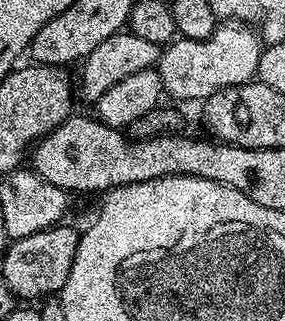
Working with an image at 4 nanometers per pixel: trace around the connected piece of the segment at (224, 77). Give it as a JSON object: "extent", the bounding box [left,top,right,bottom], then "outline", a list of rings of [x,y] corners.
{"extent":[156,24,263,102],"outline":[[[222,24],[212,32],[210,38],[202,42],[181,36],[175,37],[169,45],[161,51],[156,67],[160,80],[162,81],[163,91],[174,98],[183,98],[190,102],[193,98],[204,100],[208,96],[215,94],[217,90],[239,86],[245,82],[255,81],[258,73],[258,65],[262,56],[263,41],[253,29],[243,24]]]}

